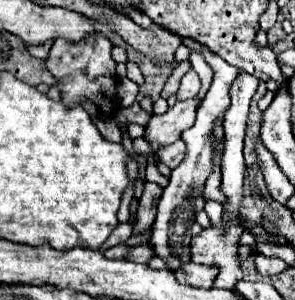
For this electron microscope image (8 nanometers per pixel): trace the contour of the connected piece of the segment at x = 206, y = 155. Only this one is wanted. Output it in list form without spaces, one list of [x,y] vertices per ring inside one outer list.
[[[205,46],[201,50],[205,54],[207,64],[213,68],[215,76],[213,76],[213,84],[207,92],[207,96],[203,98],[199,110],[197,110],[197,120],[191,128],[187,128],[181,134],[181,140],[187,146],[187,154],[185,160],[171,172],[169,178],[169,186],[165,188],[161,200],[159,200],[159,210],[157,210],[157,218],[153,224],[153,234],[149,244],[155,248],[155,256],[161,256],[169,270],[177,270],[179,266],[183,266],[185,262],[191,260],[191,252],[189,252],[189,244],[191,244],[191,226],[195,222],[195,212],[203,210],[203,186],[205,180],[209,178],[209,174],[213,172],[215,166],[215,148],[217,148],[217,136],[215,136],[215,126],[217,120],[223,120],[231,98],[229,98],[229,88],[235,80],[235,76],[239,76],[239,68],[227,64],[223,58],[215,56],[213,52],[209,52]]]

